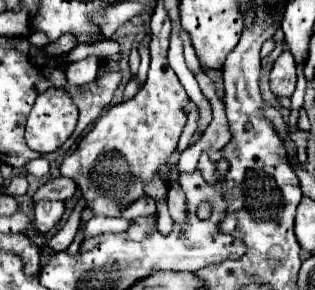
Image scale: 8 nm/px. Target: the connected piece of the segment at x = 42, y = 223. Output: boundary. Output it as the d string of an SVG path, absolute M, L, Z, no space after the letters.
M41 201L39 205L35 205L35 211L33 211L35 231L47 233L49 229L53 229L61 221L63 211L65 211L63 201Z

